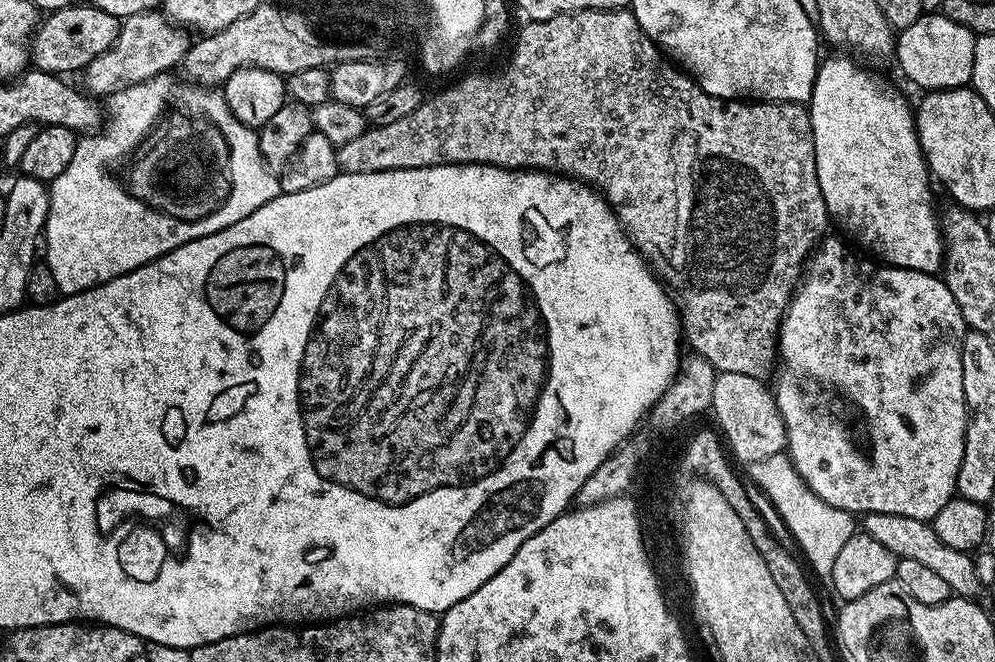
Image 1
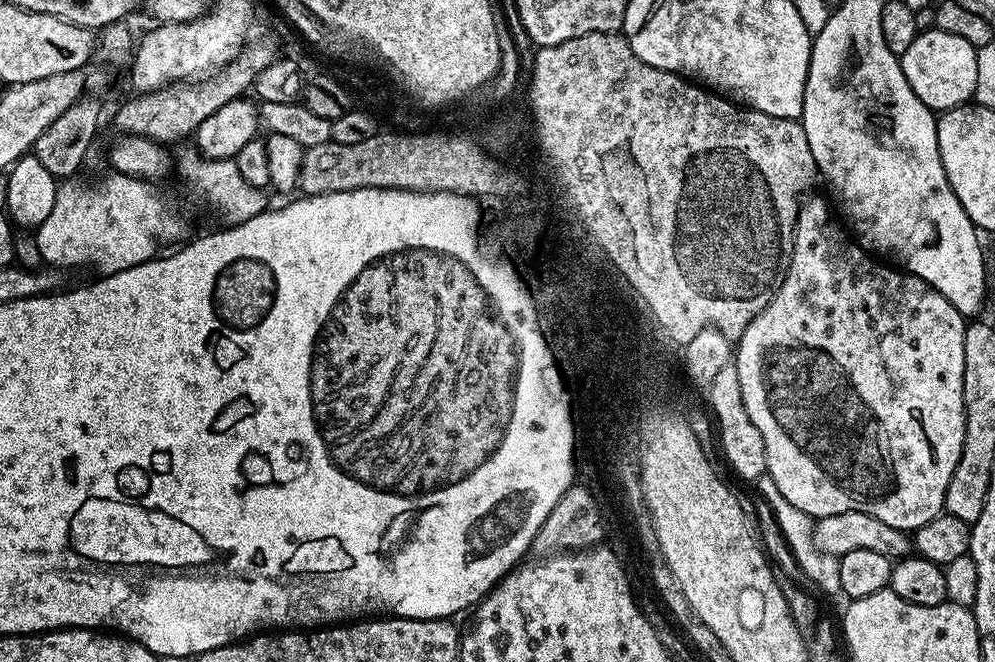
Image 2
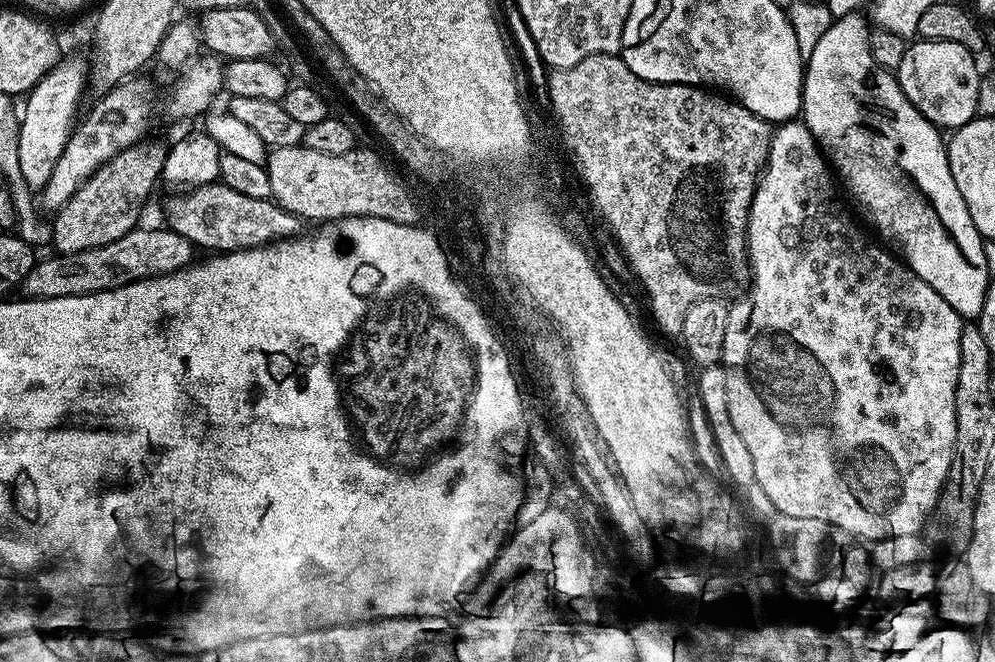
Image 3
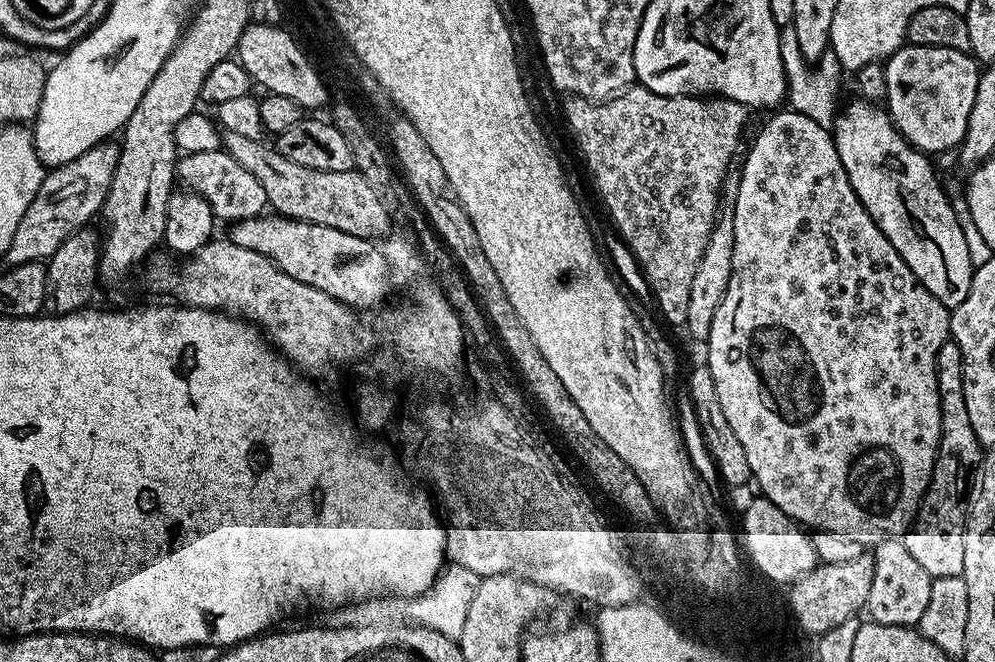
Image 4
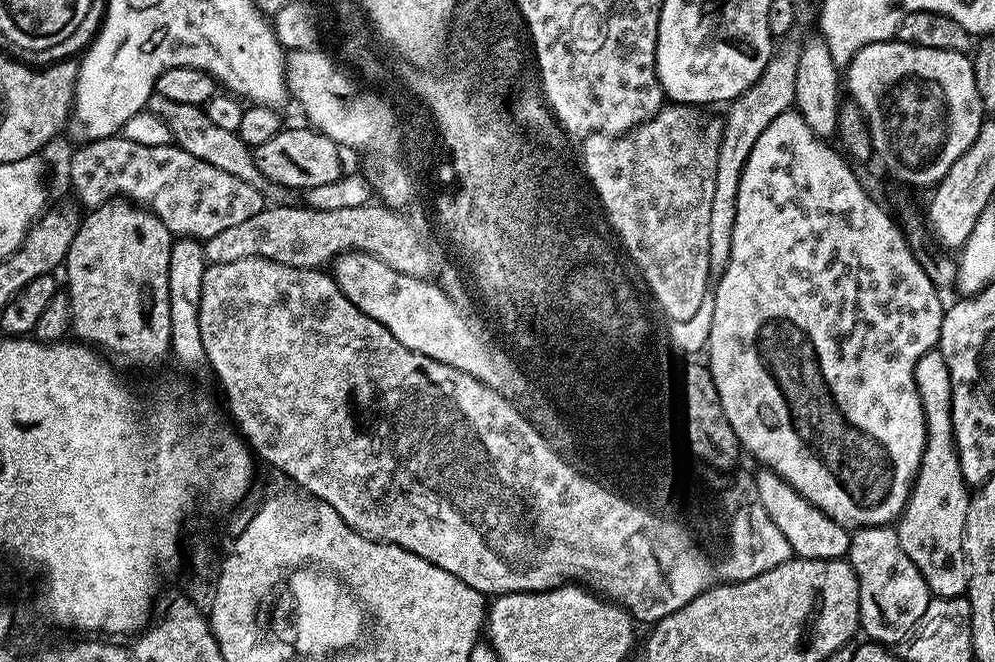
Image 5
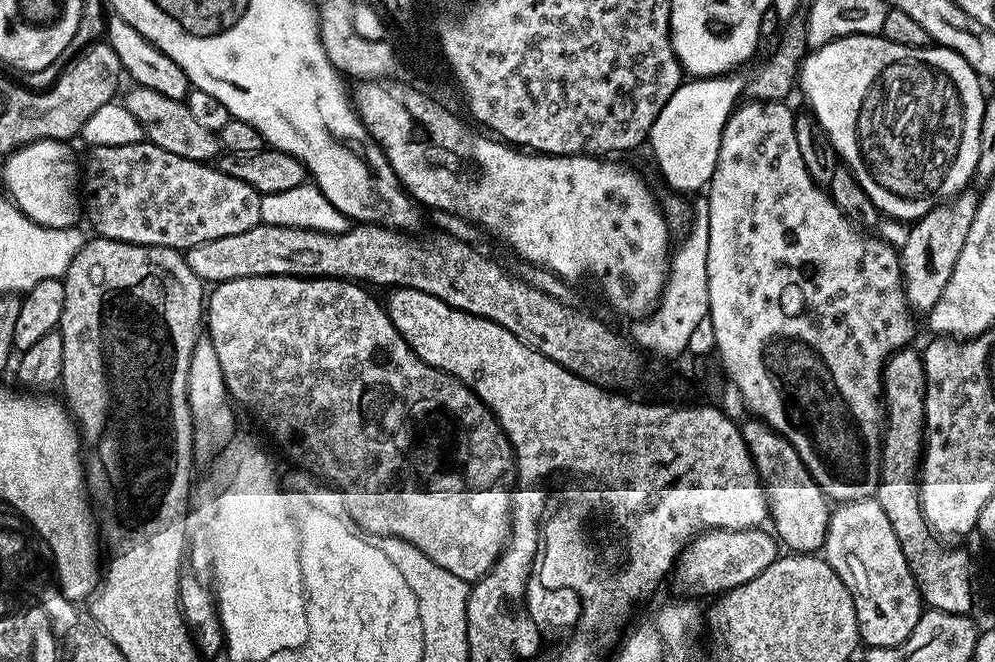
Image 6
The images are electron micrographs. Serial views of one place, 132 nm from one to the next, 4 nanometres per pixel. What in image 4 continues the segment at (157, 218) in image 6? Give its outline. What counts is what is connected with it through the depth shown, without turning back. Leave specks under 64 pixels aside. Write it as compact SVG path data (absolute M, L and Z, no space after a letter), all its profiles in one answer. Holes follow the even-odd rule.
M226 150L214 152L190 152L181 155L178 160L178 176L189 184L191 191L206 201L212 208L213 217L217 221L239 222L259 216L269 207L266 190L262 190L262 182L246 170L246 166L238 166L238 162Z

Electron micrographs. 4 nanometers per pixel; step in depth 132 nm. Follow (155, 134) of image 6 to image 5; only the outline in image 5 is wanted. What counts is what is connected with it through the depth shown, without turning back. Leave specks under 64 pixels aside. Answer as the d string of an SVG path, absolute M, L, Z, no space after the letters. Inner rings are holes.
M153 94L148 99L148 108L158 118L162 118L162 122L166 122L169 137L174 141L175 147L186 150L186 154L194 154L194 158L202 158L202 162L210 162L210 166L218 166L218 170L226 170L226 174L234 174L234 178L242 178L242 182L250 182L250 186L257 188L269 201L280 202L285 199L285 189L279 184L271 184L262 170L258 170L252 149L246 142L242 142L240 135L214 126L203 107L186 106L186 102L170 102L170 98Z

